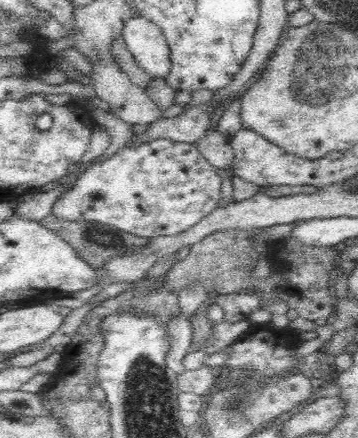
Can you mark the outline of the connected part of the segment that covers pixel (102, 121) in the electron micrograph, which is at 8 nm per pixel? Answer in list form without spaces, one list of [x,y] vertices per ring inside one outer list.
[[[88,103],[87,106],[91,108],[91,114],[99,125],[102,125],[102,128],[107,131],[111,137],[111,143],[108,149],[98,158],[94,159],[93,162],[102,163],[106,159],[110,159],[120,150],[129,146],[129,143],[134,138],[134,133],[131,130],[128,123],[124,123],[122,119],[118,119],[111,112],[104,109],[91,106],[91,103]]]

